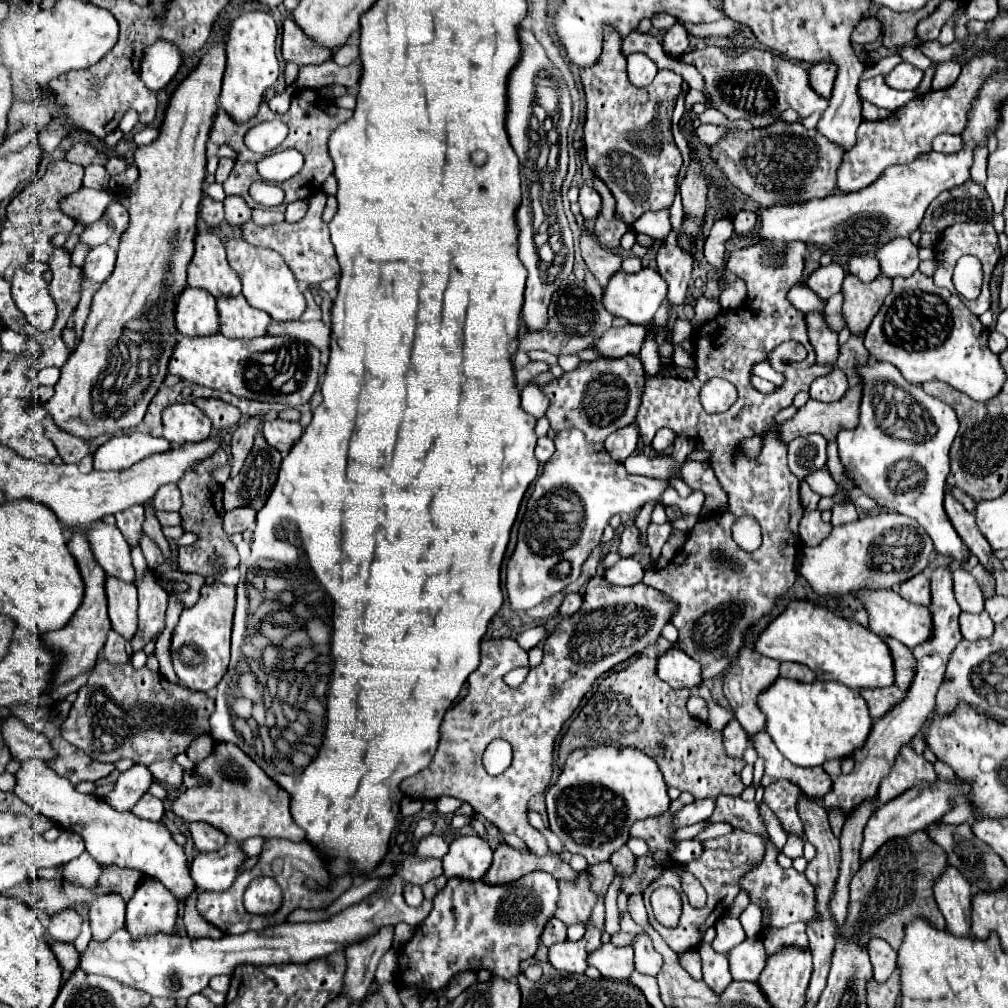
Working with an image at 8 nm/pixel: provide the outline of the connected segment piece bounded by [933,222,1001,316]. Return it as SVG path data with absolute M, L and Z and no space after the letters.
M963 222L963 224L953 224L951 228L947 228L941 236L941 240L937 242L935 246L935 258L939 262L939 268L937 272L933 274L933 280L937 286L943 286L947 288L949 292L955 292L955 286L951 282L951 276L953 276L953 266L955 262L961 258L961 254L973 254L981 260L983 264L983 288L981 288L981 294L977 300L963 300L967 304L967 308L975 314L975 316L981 316L983 312L989 310L991 306L991 290L989 290L989 282L991 282L991 274L997 266L997 262L1001 260L1001 250L999 250L999 242L997 242L997 232L991 224L971 224L971 222Z

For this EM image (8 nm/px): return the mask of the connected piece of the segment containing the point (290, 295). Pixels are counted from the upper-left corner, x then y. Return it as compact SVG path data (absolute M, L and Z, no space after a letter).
M241 238L227 240L225 248L227 248L227 258L229 258L231 268L241 278L243 296L247 298L247 302L251 306L267 312L273 320L279 320L279 322L293 322L293 320L301 318L301 314L307 308L305 296L303 296L295 276L291 274L291 270L287 268L287 264L281 260L281 256L277 252L273 252L269 248L251 246Z

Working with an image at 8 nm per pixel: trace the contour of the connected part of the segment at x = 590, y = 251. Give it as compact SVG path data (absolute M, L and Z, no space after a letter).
M577 216L577 224L581 226L583 234L581 234L581 252L583 252L583 260L587 264L587 268L593 272L595 278L599 278L599 284L605 288L609 278L613 276L615 270L621 268L621 256L607 252L605 248L601 248L601 244L595 240L595 236L589 236L583 228L583 216Z

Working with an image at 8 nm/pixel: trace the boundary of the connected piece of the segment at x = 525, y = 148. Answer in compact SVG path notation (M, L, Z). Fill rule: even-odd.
M519 30L521 36L521 46L523 46L523 54L519 64L515 66L515 70L509 76L509 116L507 116L507 132L509 132L509 140L513 150L517 152L519 160L525 162L527 160L527 152L529 152L529 128L527 128L527 120L531 120L533 114L533 94L535 94L535 76L537 72L541 72L543 68L553 68L553 62L545 56L543 46L535 40L535 36L529 30Z

